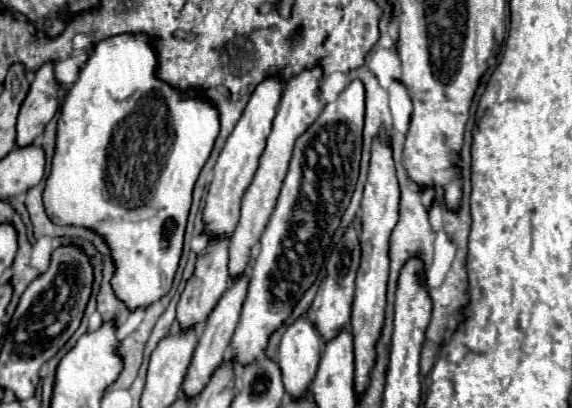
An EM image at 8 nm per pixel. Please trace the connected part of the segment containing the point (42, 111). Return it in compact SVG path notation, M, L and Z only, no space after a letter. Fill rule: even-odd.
M53 63L43 65L29 87L29 93L21 105L17 117L17 147L27 147L43 133L45 125L57 111L57 81L53 75Z

